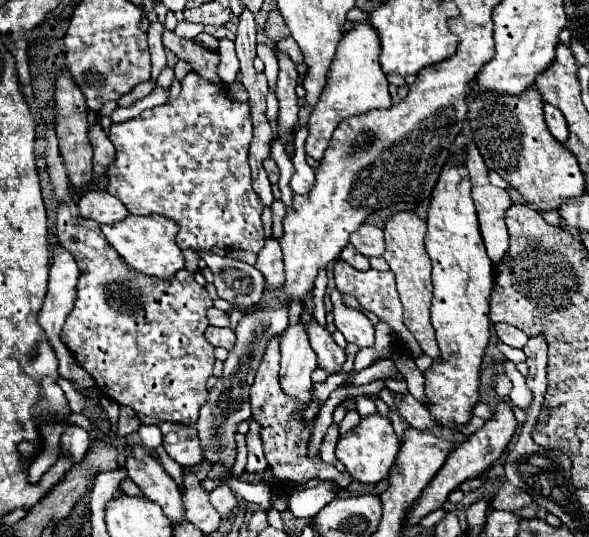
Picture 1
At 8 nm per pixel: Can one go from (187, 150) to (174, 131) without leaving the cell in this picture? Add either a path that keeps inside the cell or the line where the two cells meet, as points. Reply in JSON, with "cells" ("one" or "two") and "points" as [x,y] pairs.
{"cells":"one","points":[[179,143]]}

